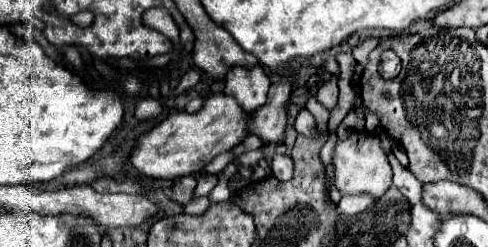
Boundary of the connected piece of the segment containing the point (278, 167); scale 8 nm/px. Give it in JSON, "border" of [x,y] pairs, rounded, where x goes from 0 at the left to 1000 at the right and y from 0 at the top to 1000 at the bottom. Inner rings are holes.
{"border":[[[564,623],[559,656],[555,656],[555,688],[568,729],[584,737],[600,713],[600,648],[588,623]]]}

